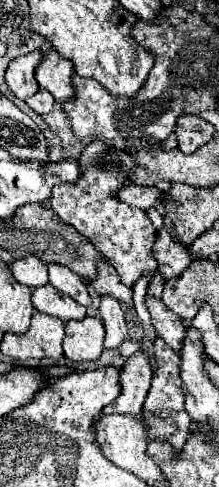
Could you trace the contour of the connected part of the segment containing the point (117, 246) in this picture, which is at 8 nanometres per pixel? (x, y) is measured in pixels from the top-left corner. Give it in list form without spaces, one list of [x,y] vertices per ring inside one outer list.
[[[93,140],[81,152],[77,162],[81,170],[79,180],[55,186],[51,192],[51,208],[61,220],[69,222],[105,254],[125,286],[133,286],[145,272],[157,270],[157,260],[153,256],[157,230],[153,228],[147,210],[133,208],[119,200],[119,190],[131,182],[131,170],[137,168],[135,158],[123,148],[109,146],[103,140]]]

